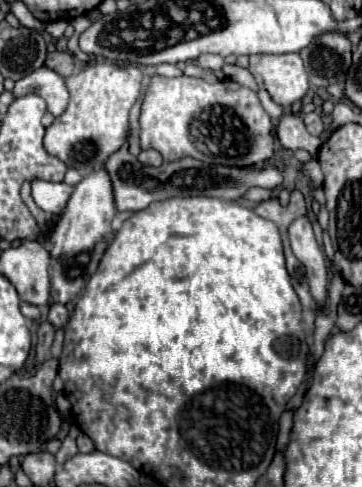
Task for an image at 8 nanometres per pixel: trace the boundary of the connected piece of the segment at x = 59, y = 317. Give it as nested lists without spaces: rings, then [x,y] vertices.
[[[52,304],[50,306],[50,312],[48,312],[48,320],[54,324],[54,328],[62,328],[68,320],[68,310],[64,304]]]

